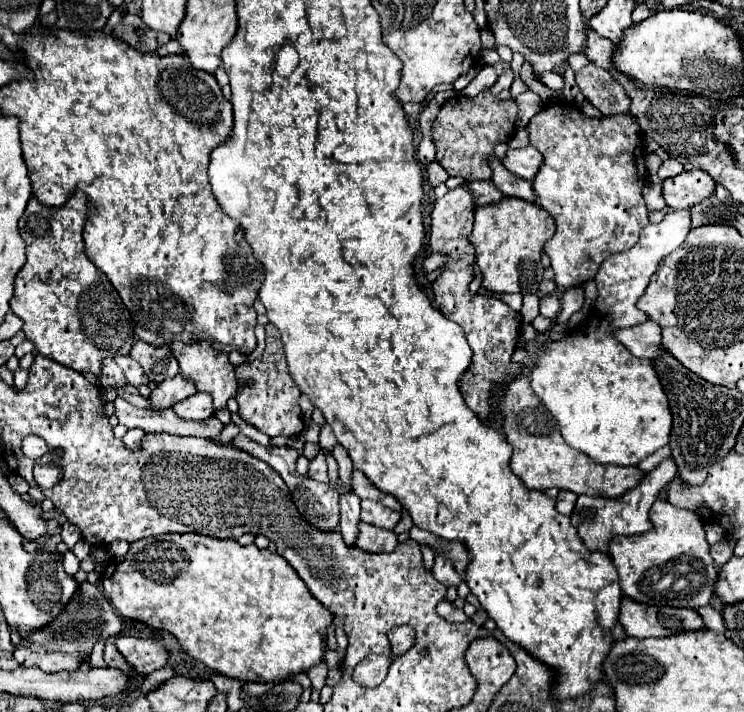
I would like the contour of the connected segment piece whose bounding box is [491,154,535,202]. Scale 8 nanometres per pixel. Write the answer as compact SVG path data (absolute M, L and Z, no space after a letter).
M491 154L491 170L493 170L493 184L505 194L505 196L515 196L515 198L523 198L523 200L529 200L529 202L535 202L535 192L533 192L533 186L531 182L511 174L503 164L501 160Z

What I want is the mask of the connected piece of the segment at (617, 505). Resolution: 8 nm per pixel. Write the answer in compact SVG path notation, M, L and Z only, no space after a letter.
M673 458L663 460L659 466L655 466L651 472L647 472L641 482L627 490L623 496L619 498L601 498L601 496L579 496L575 510L571 514L571 522L577 524L577 532L583 538L583 542L587 544L589 550L599 550L605 552L609 550L609 540L615 534L643 534L649 532L649 528L653 526L649 520L649 510L653 506L653 502L657 500L659 492L675 478L677 474L677 466L673 462Z

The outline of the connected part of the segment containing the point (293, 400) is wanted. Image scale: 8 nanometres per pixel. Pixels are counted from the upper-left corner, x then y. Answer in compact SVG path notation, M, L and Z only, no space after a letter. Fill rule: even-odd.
M269 322L267 326L267 346L261 358L253 360L251 364L243 364L235 368L235 374L239 378L239 392L237 392L237 404L239 404L239 416L255 426L259 432L265 432L269 438L275 436L299 436L305 428L305 422L301 418L299 408L299 386L291 380L291 374L287 372L287 360L283 352L283 342L279 340L279 330ZM245 380L253 380L253 386L243 388Z

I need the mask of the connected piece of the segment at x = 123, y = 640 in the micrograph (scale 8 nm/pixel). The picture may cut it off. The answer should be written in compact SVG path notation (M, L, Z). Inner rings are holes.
M117 636L115 646L137 674L145 676L167 664L167 652L159 640Z

